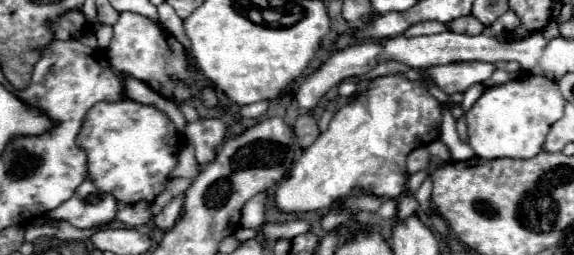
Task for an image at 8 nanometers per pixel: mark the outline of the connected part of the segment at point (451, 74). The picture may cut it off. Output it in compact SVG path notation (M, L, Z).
M452 62L446 66L430 66L424 72L446 94L456 94L456 92L466 92L472 84L490 78L494 68L496 66L488 62Z

